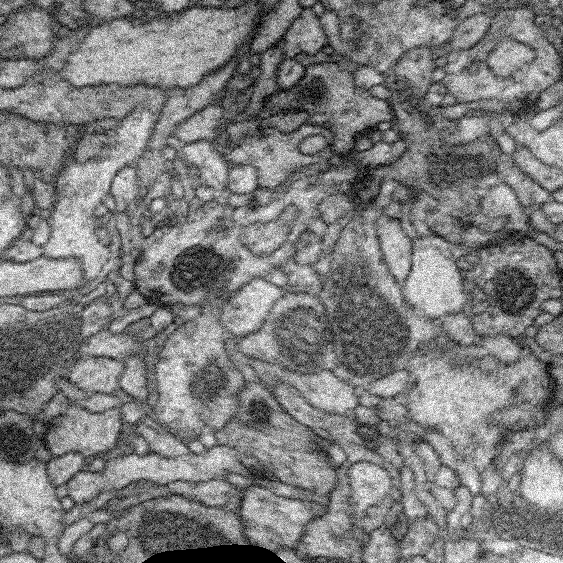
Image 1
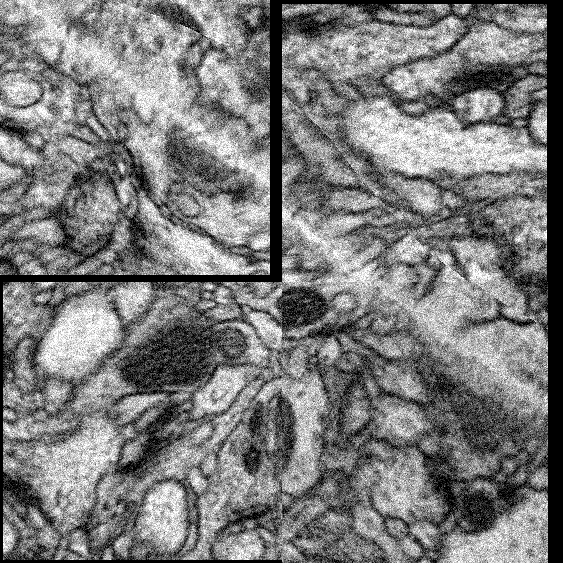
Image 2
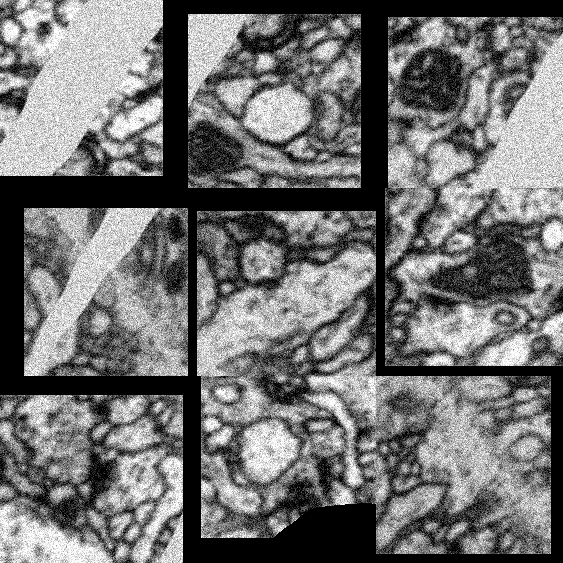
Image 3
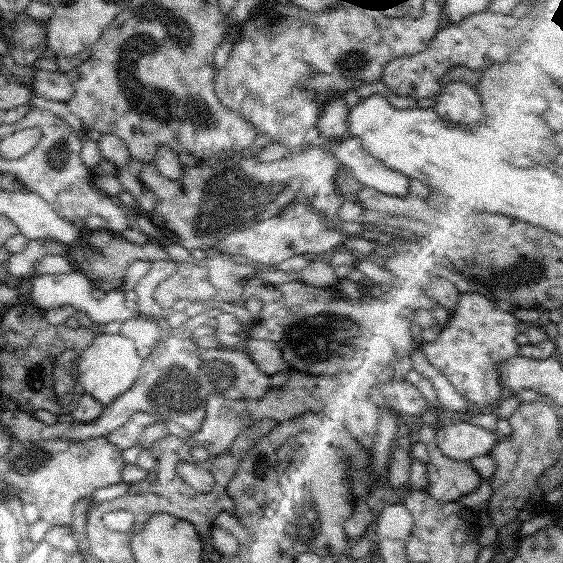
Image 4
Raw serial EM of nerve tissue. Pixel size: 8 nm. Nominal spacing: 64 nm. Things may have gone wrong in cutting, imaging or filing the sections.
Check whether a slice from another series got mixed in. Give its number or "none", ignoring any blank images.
none

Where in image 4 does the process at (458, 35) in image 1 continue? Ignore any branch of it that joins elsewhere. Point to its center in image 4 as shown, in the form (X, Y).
(54, 87)

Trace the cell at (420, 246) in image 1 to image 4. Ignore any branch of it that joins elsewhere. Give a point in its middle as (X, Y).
(110, 367)

